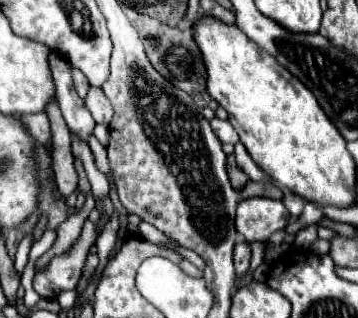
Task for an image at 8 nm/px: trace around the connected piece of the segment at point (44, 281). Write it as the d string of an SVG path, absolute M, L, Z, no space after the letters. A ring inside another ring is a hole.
M85 221L79 241L71 247L69 253L59 255L47 263L45 269L37 271L33 277L33 289L45 297L55 299L65 289L75 289L81 269L85 265L85 257L89 247L97 241L97 225Z

